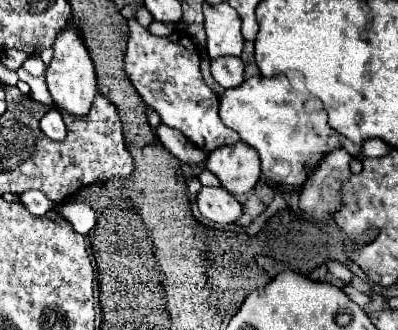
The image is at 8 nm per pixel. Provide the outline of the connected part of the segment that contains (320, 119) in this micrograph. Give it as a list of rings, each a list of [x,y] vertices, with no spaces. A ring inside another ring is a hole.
[[[283,74],[275,78],[253,76],[239,88],[225,90],[221,96],[219,116],[225,126],[233,128],[241,136],[245,144],[259,152],[261,172],[269,180],[287,186],[301,186],[331,150],[345,148],[353,158],[361,156],[361,146],[353,144],[345,136],[339,136],[339,132],[329,126],[329,118],[321,100],[313,98],[317,108],[309,114],[305,112],[307,100],[311,100],[311,94],[295,90],[289,78]]]

